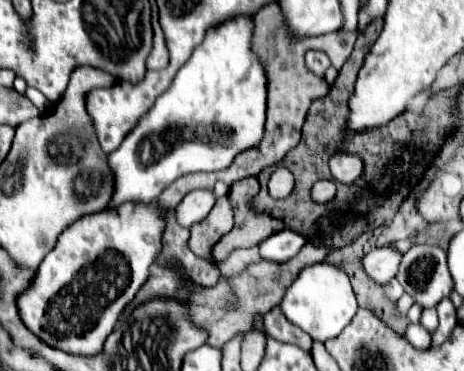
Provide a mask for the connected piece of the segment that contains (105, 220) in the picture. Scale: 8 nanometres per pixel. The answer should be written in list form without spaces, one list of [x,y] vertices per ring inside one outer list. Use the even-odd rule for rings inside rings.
[[[126,203],[110,211],[104,209],[100,213],[82,217],[76,223],[72,223],[58,237],[56,247],[44,257],[44,261],[36,269],[36,275],[16,299],[20,319],[24,321],[28,331],[40,337],[40,341],[44,341],[46,345],[52,345],[66,353],[76,353],[76,355],[100,353],[106,337],[118,323],[120,311],[124,311],[124,307],[134,299],[140,285],[148,279],[150,275],[148,269],[162,247],[160,243],[162,231],[164,231],[164,213],[158,207],[142,203]],[[58,293],[60,293],[60,307],[58,307],[60,317],[48,317],[50,299],[58,297]]]

